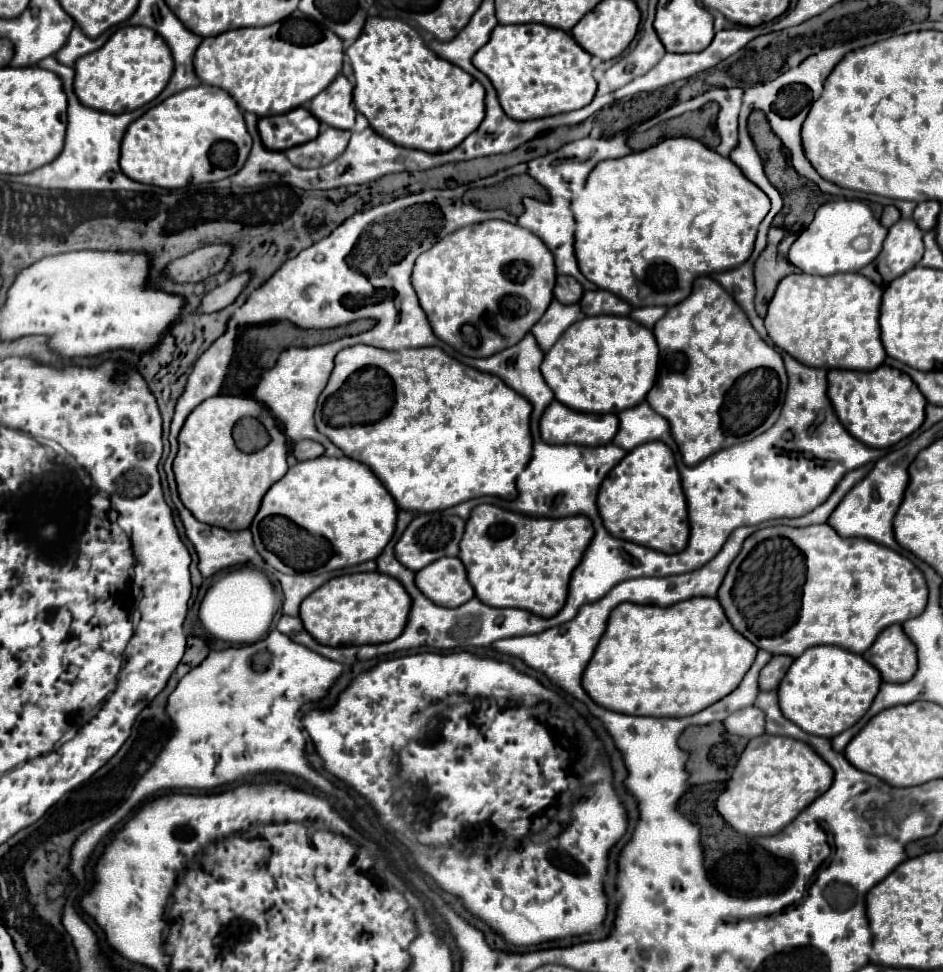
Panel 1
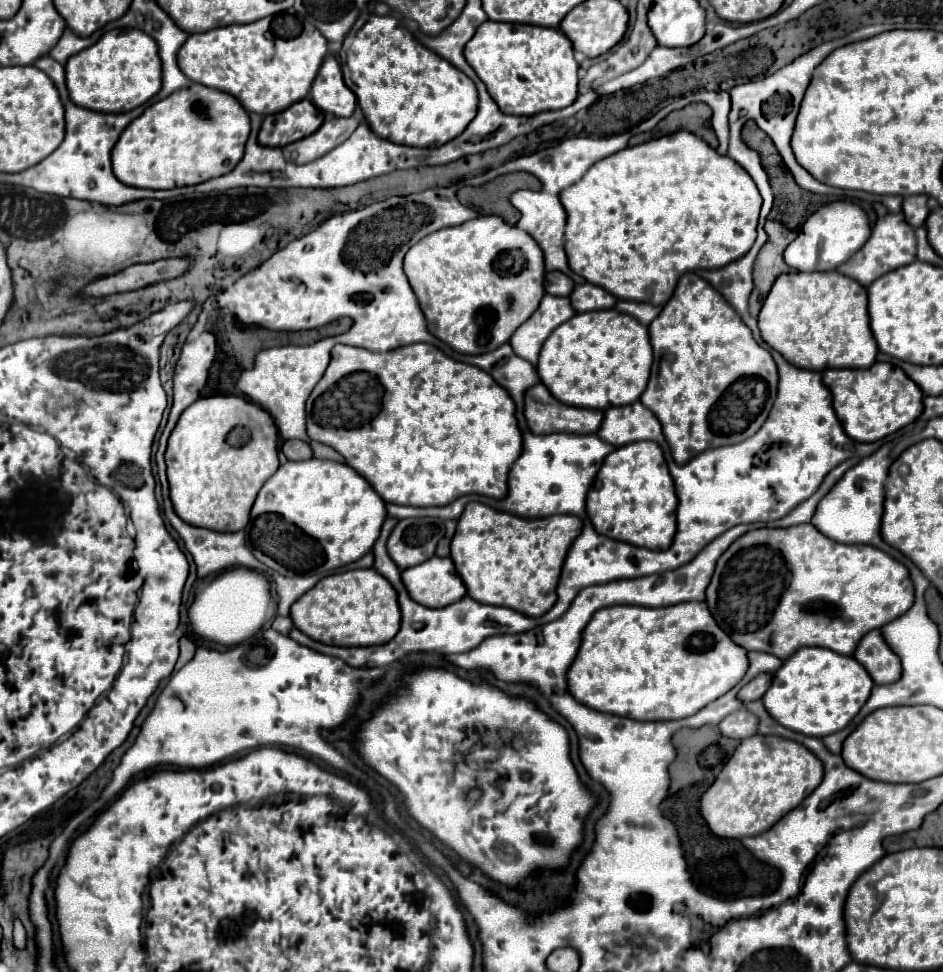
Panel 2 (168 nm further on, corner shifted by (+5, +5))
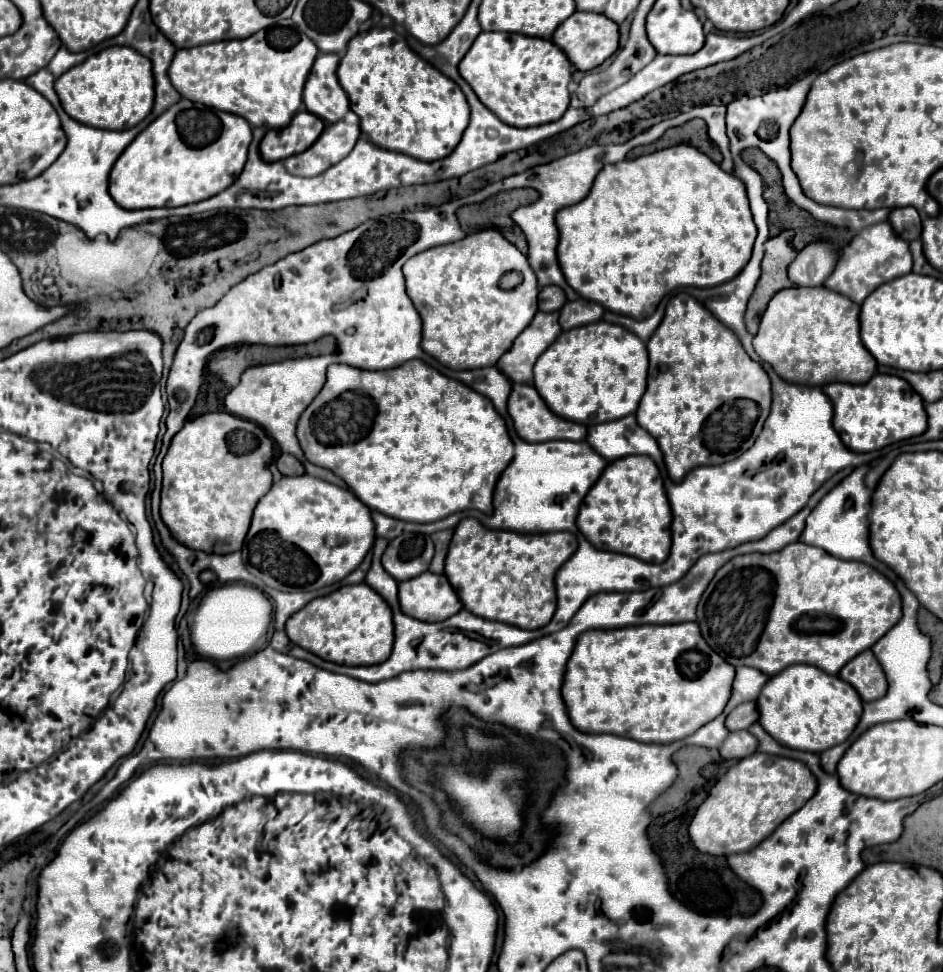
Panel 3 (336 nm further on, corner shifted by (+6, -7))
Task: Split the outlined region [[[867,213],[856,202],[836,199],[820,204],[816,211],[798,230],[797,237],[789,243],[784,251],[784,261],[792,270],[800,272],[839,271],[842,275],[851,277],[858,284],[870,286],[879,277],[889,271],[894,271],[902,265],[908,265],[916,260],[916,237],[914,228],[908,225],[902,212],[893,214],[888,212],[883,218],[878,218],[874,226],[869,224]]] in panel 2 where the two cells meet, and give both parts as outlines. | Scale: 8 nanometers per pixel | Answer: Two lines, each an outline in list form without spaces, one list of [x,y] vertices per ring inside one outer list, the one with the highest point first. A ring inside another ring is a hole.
[[[836,199],[820,204],[785,249],[785,263],[790,265],[792,270],[800,272],[836,270],[869,239],[872,225],[867,218],[867,213],[856,202]]]
[[[888,212],[883,218],[878,220],[872,226],[872,232],[867,242],[862,244],[861,249],[842,265],[837,267],[836,271],[847,277],[851,277],[858,284],[866,287],[870,286],[879,277],[884,276],[889,271],[894,271],[902,265],[908,265],[916,260],[916,237],[914,228],[908,225],[902,212],[893,214]]]

